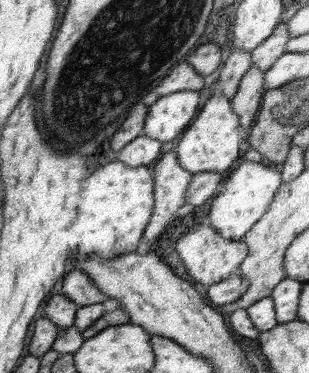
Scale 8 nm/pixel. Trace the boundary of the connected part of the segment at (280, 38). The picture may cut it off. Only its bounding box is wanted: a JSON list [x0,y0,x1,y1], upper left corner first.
[251,23,291,72]

